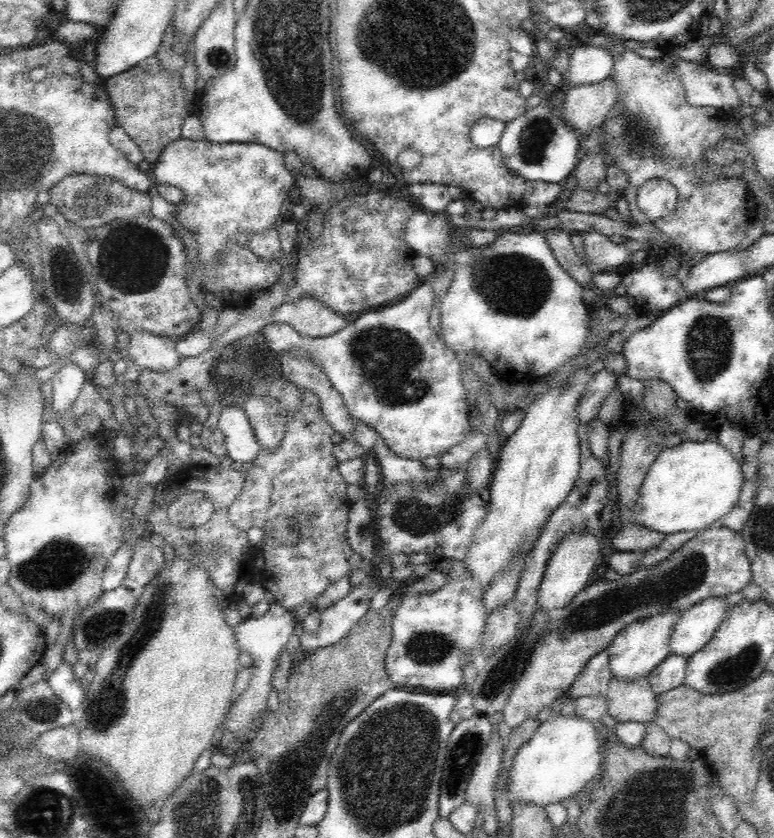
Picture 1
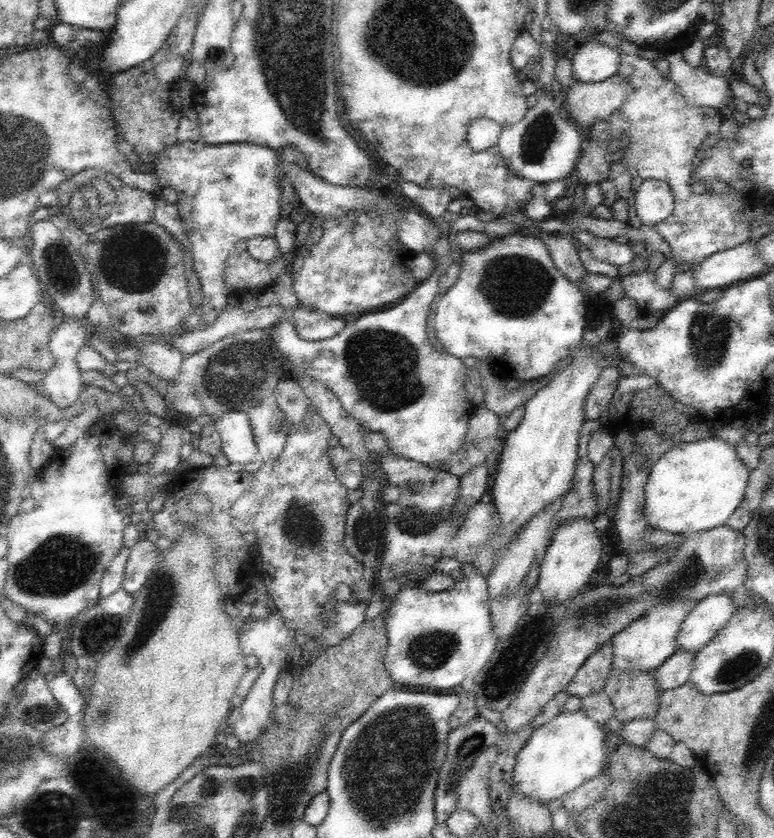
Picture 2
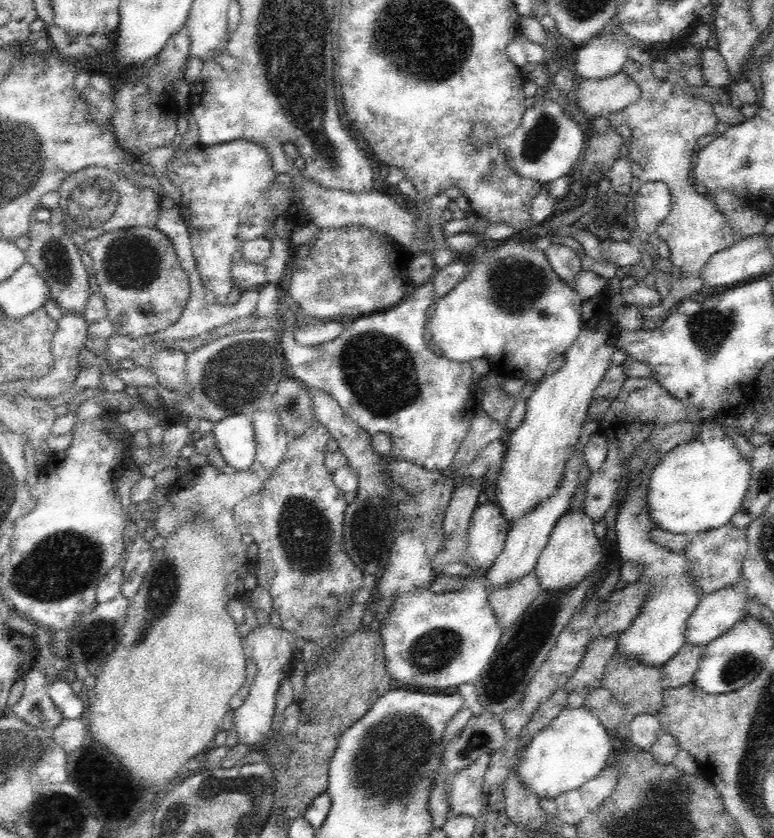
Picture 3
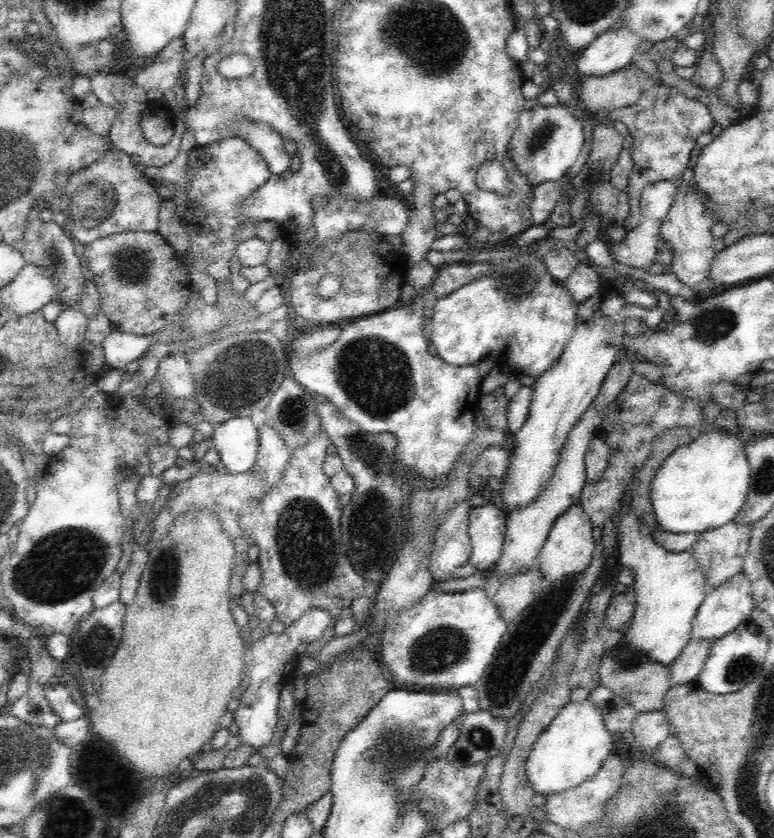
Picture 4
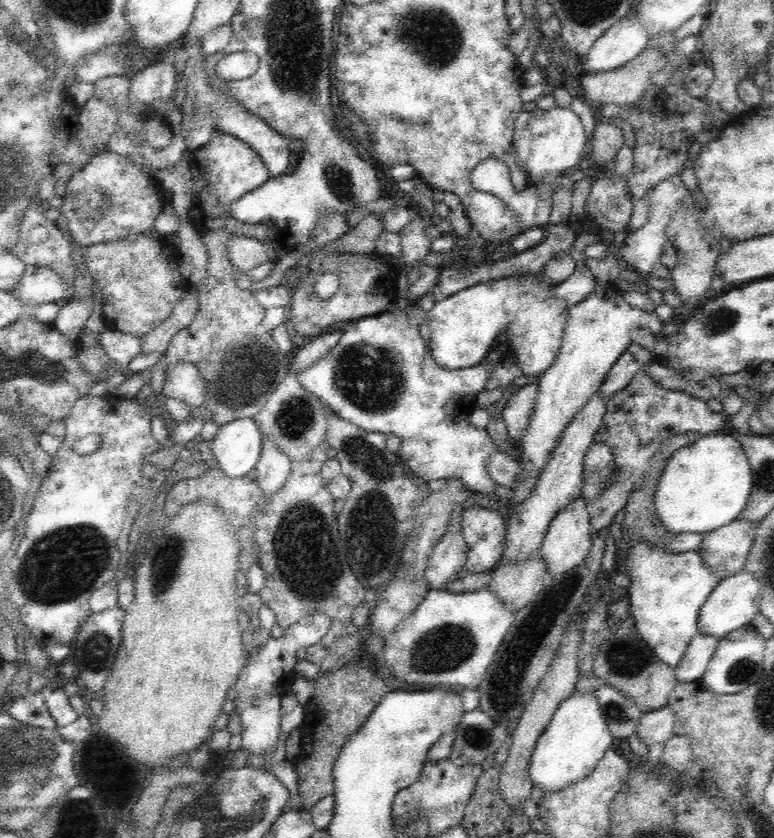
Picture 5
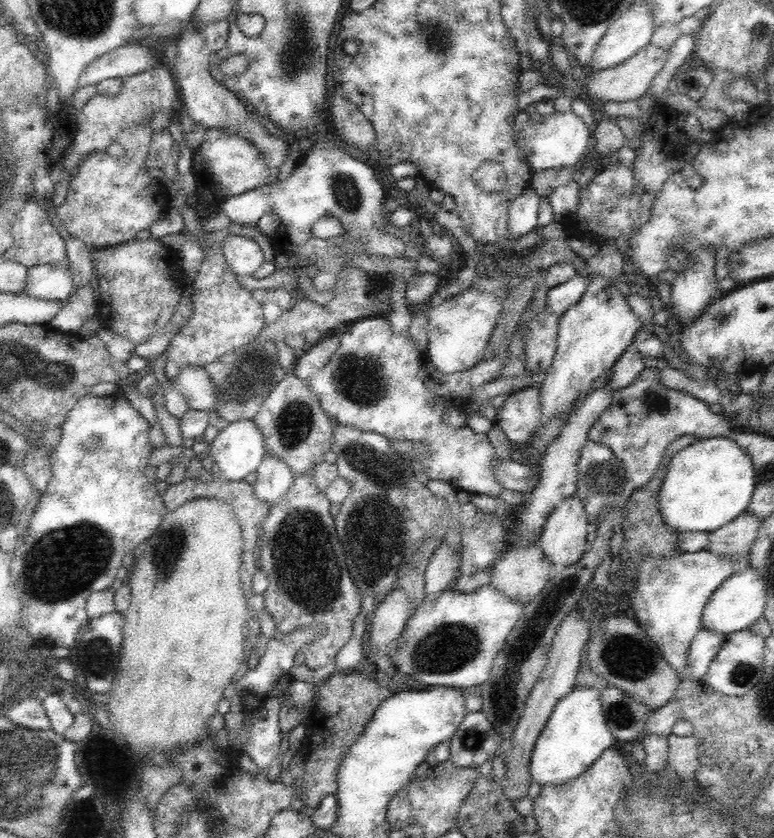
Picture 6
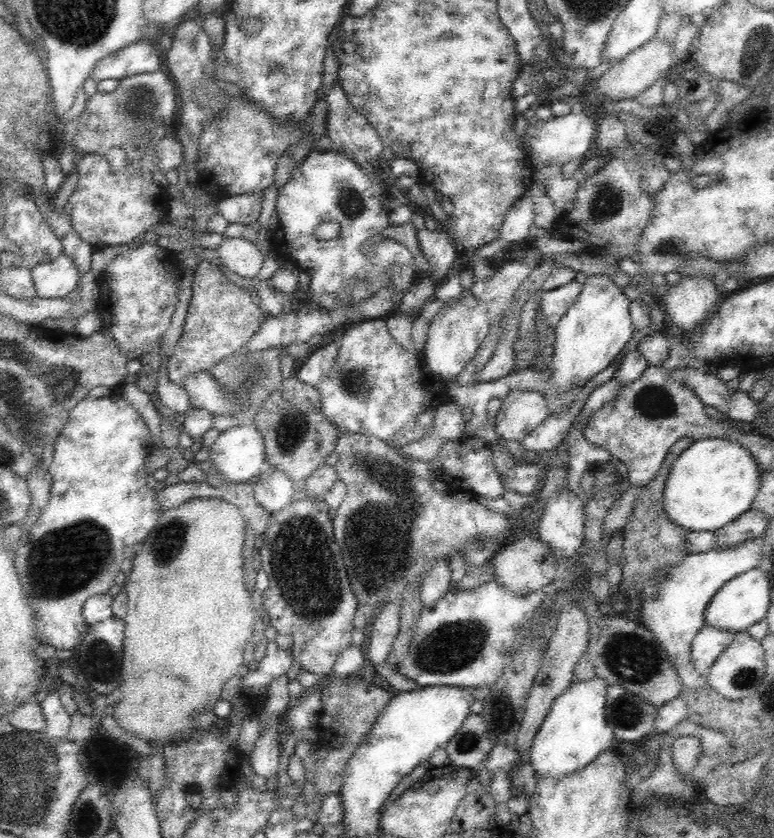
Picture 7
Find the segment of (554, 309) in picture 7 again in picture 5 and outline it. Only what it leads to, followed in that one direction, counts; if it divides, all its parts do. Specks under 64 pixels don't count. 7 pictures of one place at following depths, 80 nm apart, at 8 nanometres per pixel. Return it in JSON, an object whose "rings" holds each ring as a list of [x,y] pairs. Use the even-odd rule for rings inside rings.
{"rings":[[[578,264],[566,280],[554,285],[555,297],[568,307],[574,307],[595,289],[596,283],[594,271],[586,264]]]}

